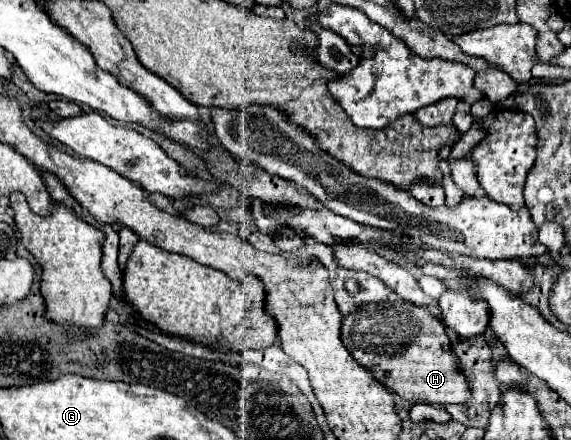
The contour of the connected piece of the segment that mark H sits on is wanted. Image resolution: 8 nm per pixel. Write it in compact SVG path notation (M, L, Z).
M395 294L387 302L363 304L345 316L341 340L357 362L367 366L385 388L407 402L445 406L467 404L473 396L461 362L453 354L445 324L427 308L413 306Z

